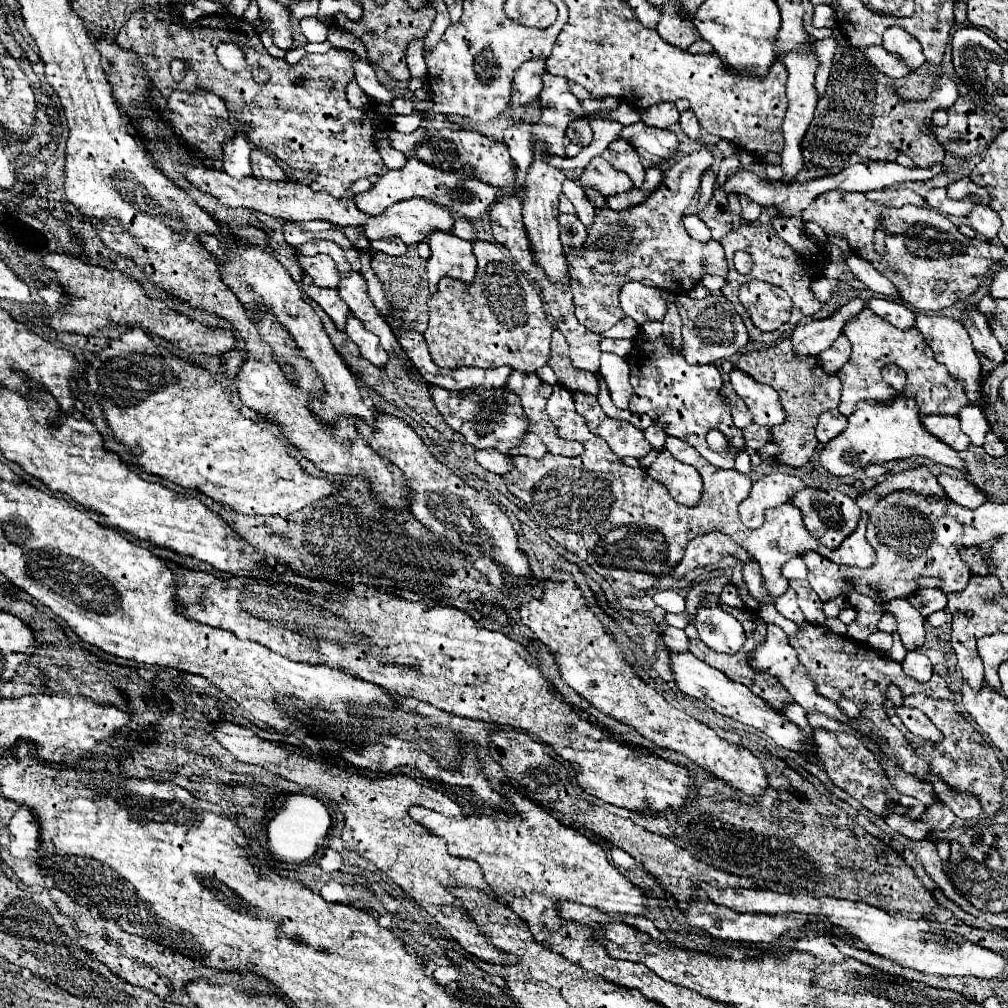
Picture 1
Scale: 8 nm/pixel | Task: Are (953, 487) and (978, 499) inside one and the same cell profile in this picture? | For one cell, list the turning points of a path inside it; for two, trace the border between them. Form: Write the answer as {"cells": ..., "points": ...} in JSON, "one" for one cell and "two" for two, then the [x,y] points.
{"cells":"one","points":[[964,498]]}

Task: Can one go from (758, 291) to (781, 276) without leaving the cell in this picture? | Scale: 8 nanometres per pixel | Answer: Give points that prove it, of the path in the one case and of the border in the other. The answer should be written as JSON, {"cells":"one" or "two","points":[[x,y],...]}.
{"cells":"two","points":[[740,290],[743,283],[755,279],[779,286],[792,299],[793,310],[790,318]]}

